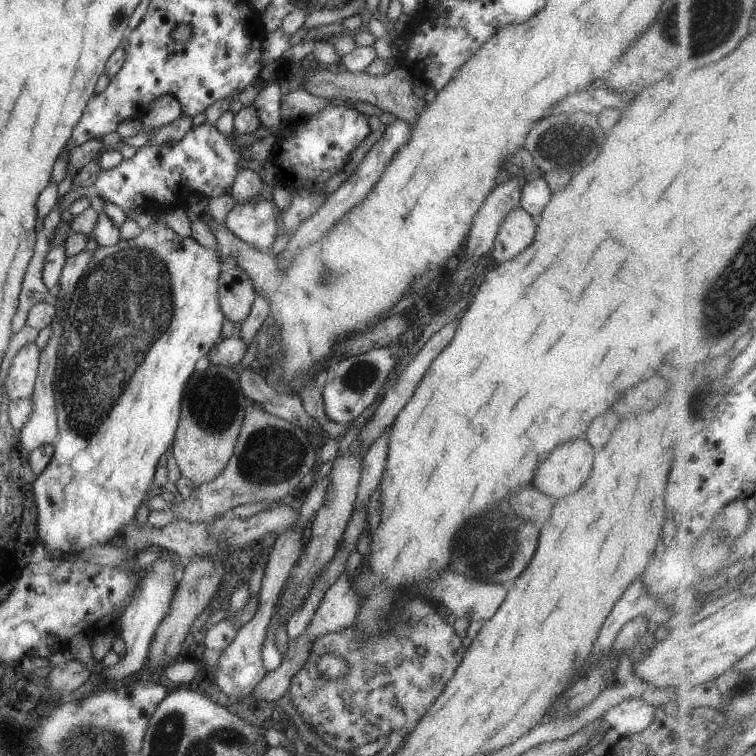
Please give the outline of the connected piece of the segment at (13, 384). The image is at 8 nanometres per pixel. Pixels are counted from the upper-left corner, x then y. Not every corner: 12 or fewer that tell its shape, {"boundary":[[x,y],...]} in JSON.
{"boundary":[[22,346],[5,376],[8,400],[29,397],[39,348]]}

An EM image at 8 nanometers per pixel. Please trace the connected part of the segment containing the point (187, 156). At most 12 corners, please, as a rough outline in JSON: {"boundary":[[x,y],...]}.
{"boundary":[[211,123],[143,145],[84,189],[123,210],[229,193],[249,162]]}

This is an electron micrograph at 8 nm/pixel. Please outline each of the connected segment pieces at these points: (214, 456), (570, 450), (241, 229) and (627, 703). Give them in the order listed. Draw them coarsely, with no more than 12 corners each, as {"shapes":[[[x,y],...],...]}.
{"shapes":[[[235,369],[189,375],[172,457],[195,485],[233,454],[244,410]],[[559,444],[537,466],[533,486],[559,500],[583,486],[593,452]],[[270,195],[234,204],[223,217],[239,240],[261,252],[273,244],[279,210]],[[641,699],[610,706],[604,726],[619,736],[642,731],[655,707]]]}

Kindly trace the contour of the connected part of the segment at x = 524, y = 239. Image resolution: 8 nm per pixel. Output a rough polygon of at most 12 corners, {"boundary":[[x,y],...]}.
{"boundary":[[519,206],[503,217],[490,250],[497,264],[529,246],[535,219]]}

